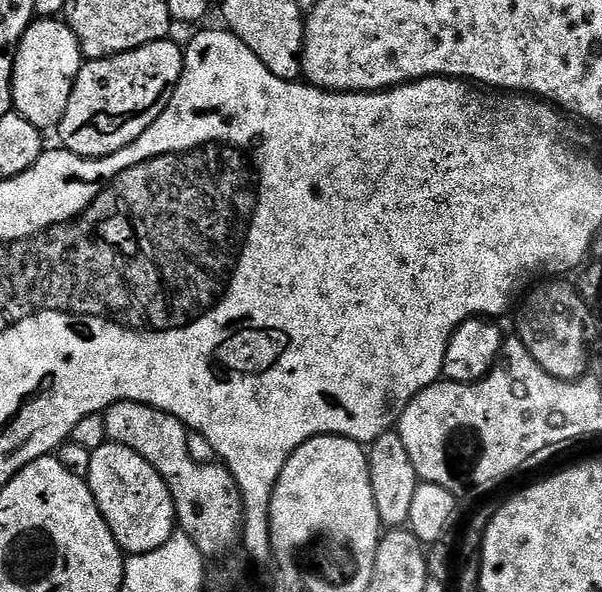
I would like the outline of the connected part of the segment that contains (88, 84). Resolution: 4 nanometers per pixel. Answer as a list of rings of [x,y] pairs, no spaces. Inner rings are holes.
[[[169,38],[138,46],[117,56],[80,65],[66,114],[58,125],[59,143],[73,156],[109,156],[142,138],[166,110],[182,78],[184,48]]]

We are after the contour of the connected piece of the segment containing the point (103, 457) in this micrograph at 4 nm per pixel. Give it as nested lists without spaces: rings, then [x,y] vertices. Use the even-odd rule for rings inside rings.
[[[105,442],[92,453],[87,482],[120,551],[128,556],[158,550],[158,546],[165,544],[177,531],[176,502],[168,481],[134,450],[121,444]]]

